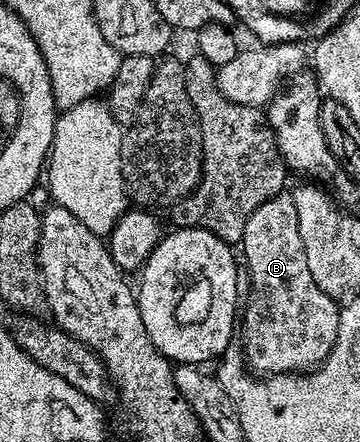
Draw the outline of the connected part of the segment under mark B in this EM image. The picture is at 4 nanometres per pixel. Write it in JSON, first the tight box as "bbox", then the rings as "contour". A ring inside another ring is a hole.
{"bbox":[242,192,341,376],"contour":[[[281,192],[263,202],[246,220],[246,232],[242,243],[244,258],[248,261],[248,274],[252,277],[252,286],[256,289],[256,298],[242,314],[242,349],[249,371],[260,376],[274,374],[295,374],[311,372],[324,365],[336,343],[340,327],[341,307],[337,299],[330,297],[310,276],[310,267],[306,264],[306,252],[302,248],[302,232],[298,232],[298,208],[292,194]]]}

